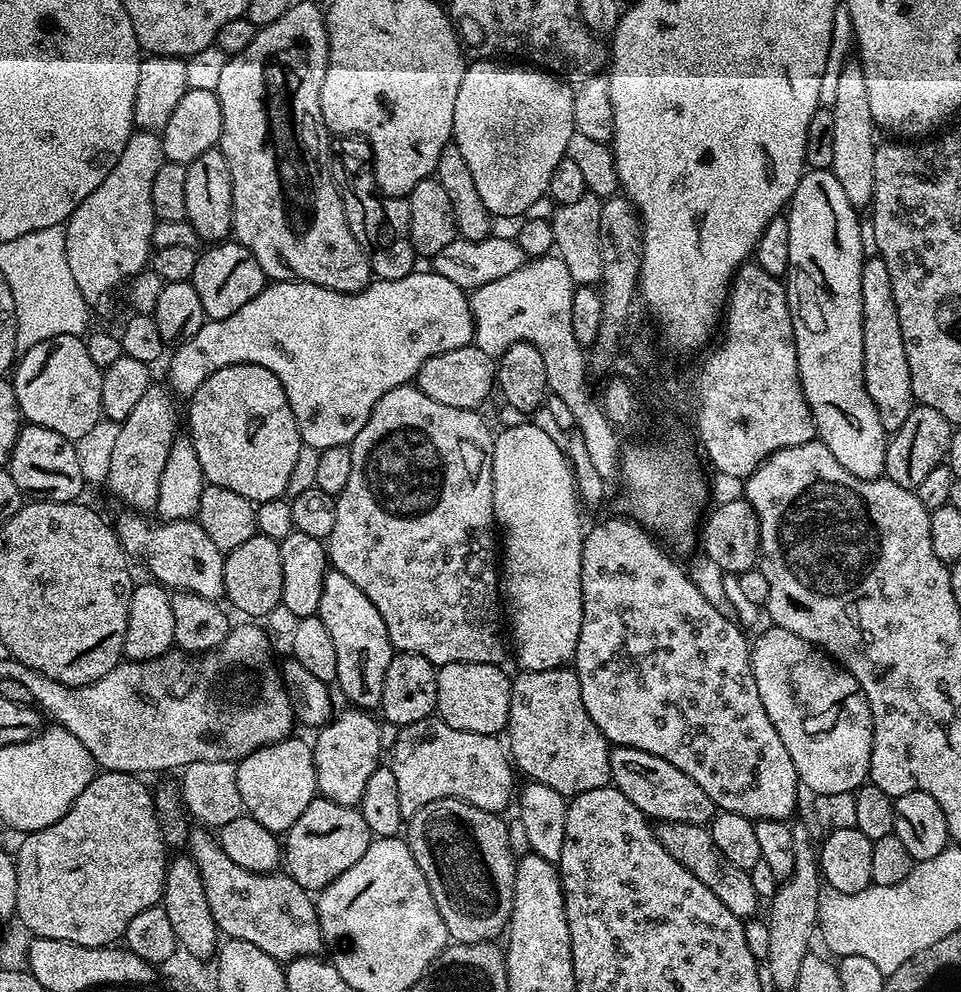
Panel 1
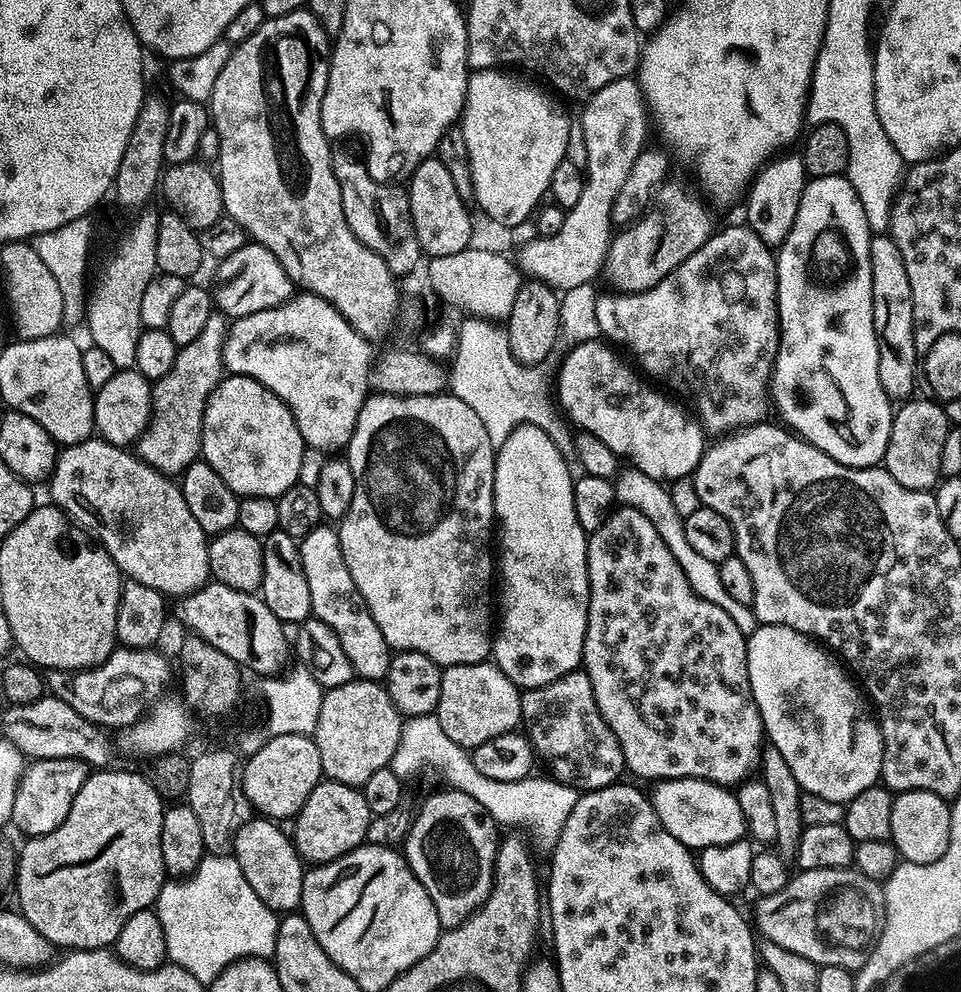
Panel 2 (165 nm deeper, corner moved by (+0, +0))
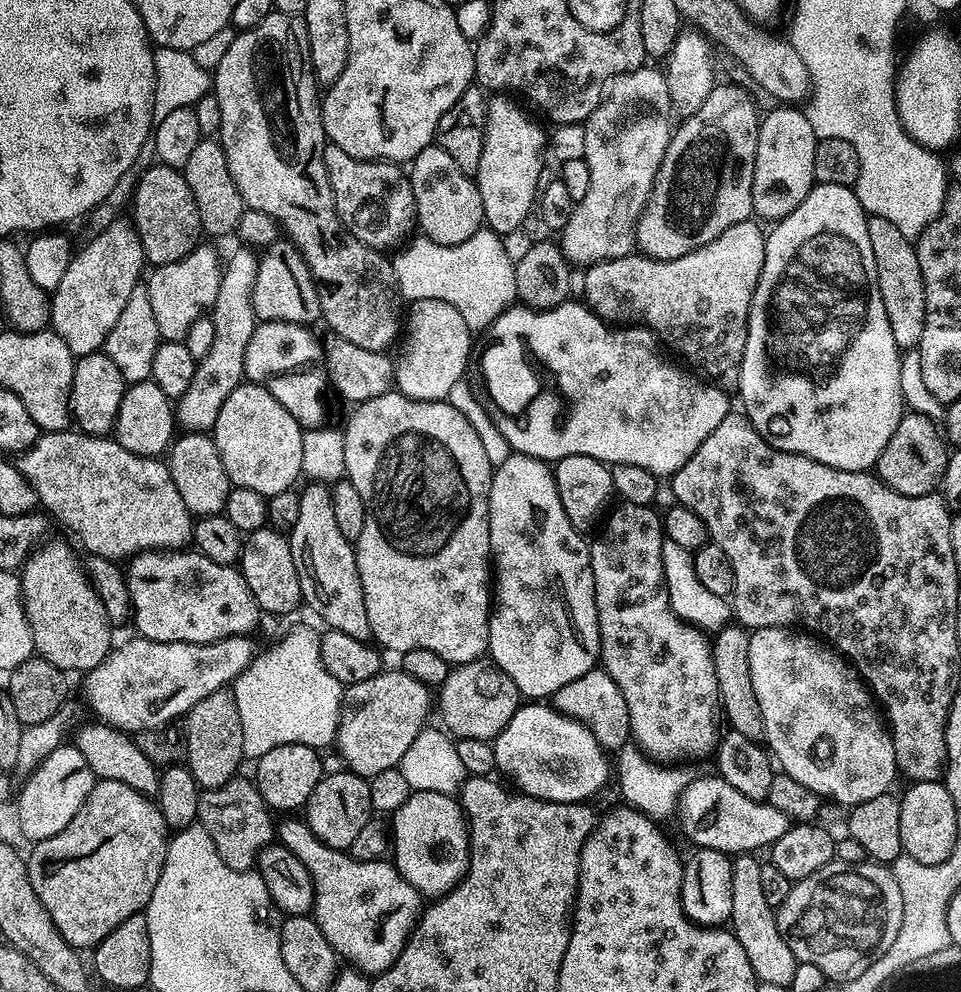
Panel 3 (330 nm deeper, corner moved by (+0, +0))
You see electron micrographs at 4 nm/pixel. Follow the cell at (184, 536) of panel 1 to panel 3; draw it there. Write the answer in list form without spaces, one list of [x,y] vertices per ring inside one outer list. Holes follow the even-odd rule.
[[[79,430],[43,433],[32,448],[19,453],[18,467],[34,486],[39,507],[61,520],[92,556],[120,562],[153,550],[180,550],[192,540],[194,517],[186,510],[167,463],[160,458],[130,454],[114,438],[86,435]]]

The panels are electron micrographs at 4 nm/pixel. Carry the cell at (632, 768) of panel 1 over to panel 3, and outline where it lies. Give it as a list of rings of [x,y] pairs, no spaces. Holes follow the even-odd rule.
[[[719,774],[689,779],[680,793],[679,816],[681,830],[693,840],[696,848],[713,848],[729,854],[752,854],[757,851],[755,848],[767,849],[775,840],[782,838],[790,826],[788,816],[782,814],[782,810],[774,810],[774,806],[765,801],[751,800],[746,798],[746,794],[738,794],[738,790],[734,790],[734,786],[730,786],[730,782],[726,782]]]

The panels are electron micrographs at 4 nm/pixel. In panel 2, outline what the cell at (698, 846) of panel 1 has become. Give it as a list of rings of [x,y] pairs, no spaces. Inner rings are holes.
[[[852,866],[815,868],[800,870],[797,873],[797,876],[795,873],[789,878],[782,890],[778,890],[778,894],[766,894],[757,899],[754,924],[759,935],[794,954],[802,954],[802,958],[810,958],[810,962],[817,966],[859,969],[878,935],[878,925],[884,919],[884,889],[881,881],[866,878],[866,874],[857,872]]]

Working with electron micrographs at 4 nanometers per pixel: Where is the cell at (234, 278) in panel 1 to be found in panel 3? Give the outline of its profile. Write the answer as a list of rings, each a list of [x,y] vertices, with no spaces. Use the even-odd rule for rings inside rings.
[[[275,240],[270,247],[263,249],[259,262],[252,291],[252,309],[257,321],[315,325],[315,320],[321,319],[320,295],[316,289],[318,281],[312,277],[312,271],[306,266],[302,254],[293,246],[291,240]]]

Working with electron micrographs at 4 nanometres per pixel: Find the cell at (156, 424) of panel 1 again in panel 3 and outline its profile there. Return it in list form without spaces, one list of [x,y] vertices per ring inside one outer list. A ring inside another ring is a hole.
[[[247,246],[237,249],[229,260],[223,261],[218,298],[214,298],[210,309],[214,322],[214,343],[210,345],[207,354],[198,361],[194,378],[190,378],[190,386],[186,386],[186,390],[174,404],[177,425],[185,433],[211,433],[216,425],[218,410],[222,410],[222,402],[226,402],[226,398],[230,398],[233,390],[245,379],[246,346],[250,346],[250,334],[254,334],[258,323],[252,309],[252,291],[260,262],[253,249]]]

